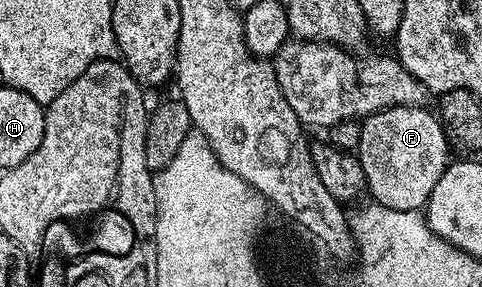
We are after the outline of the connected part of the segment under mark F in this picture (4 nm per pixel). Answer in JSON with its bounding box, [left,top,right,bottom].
[355,107,451,211]

